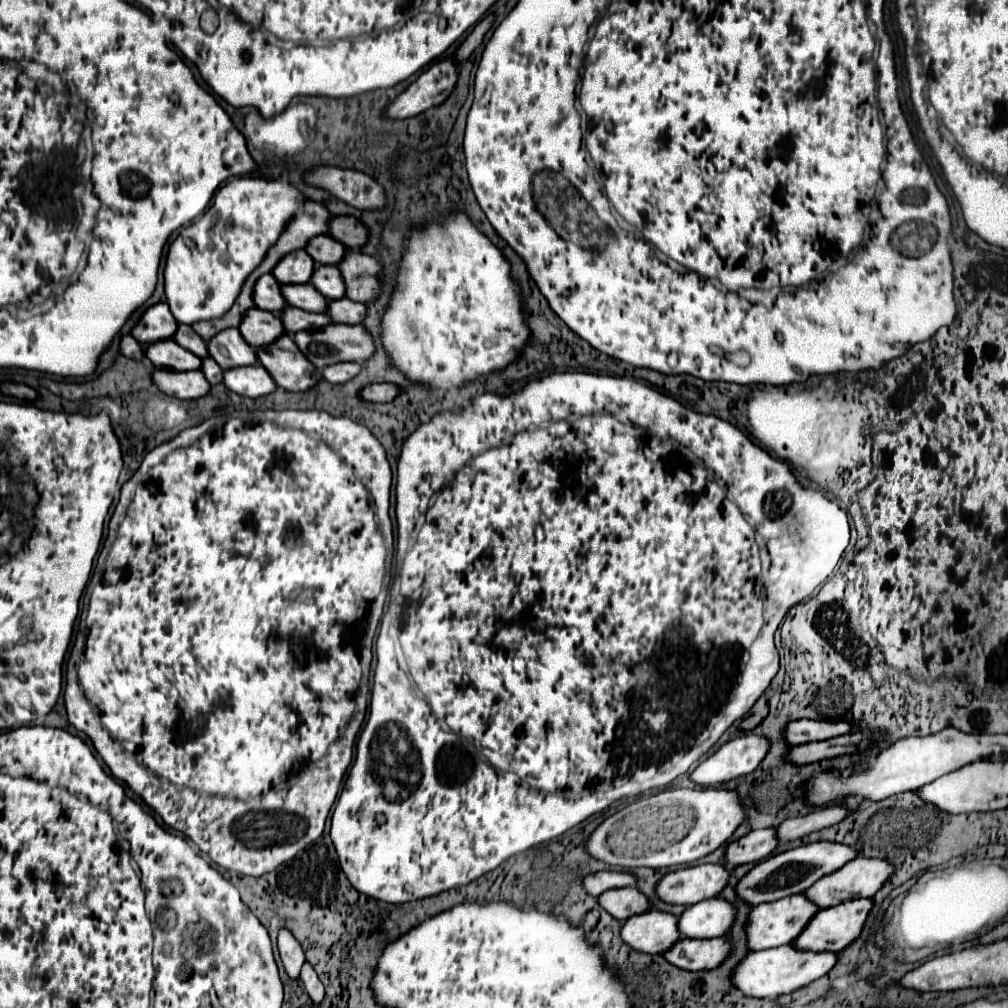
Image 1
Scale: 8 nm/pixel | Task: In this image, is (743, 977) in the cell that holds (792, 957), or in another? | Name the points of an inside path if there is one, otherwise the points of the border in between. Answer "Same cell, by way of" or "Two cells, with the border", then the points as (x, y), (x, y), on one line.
Same cell, by way of (769, 968)

